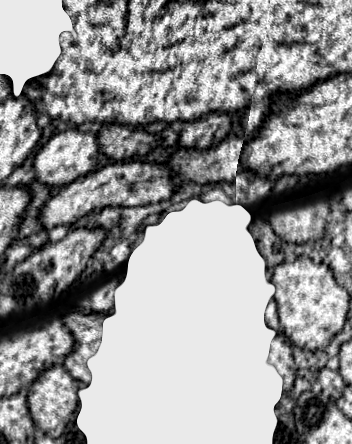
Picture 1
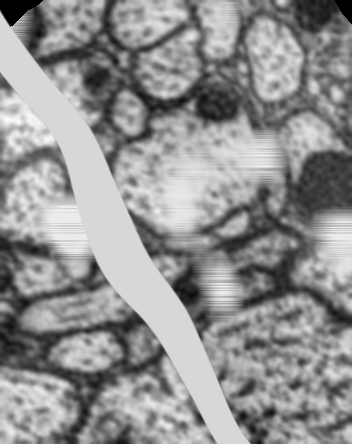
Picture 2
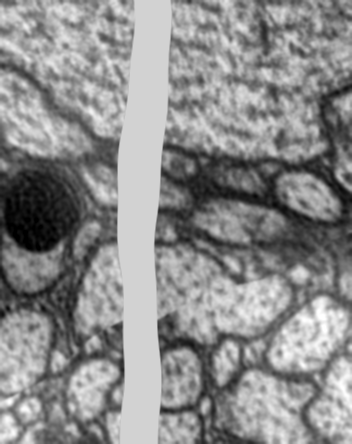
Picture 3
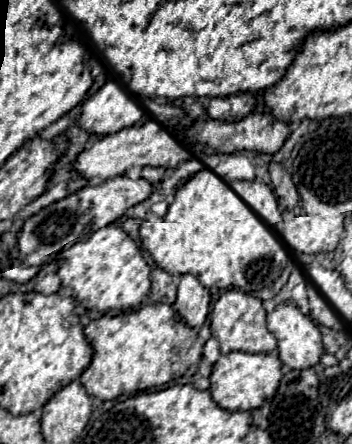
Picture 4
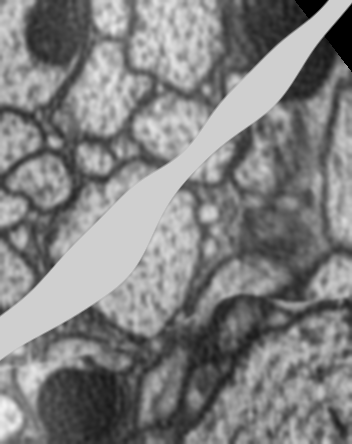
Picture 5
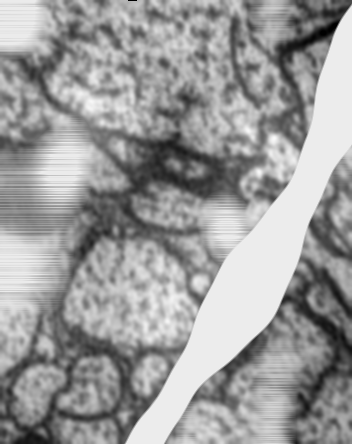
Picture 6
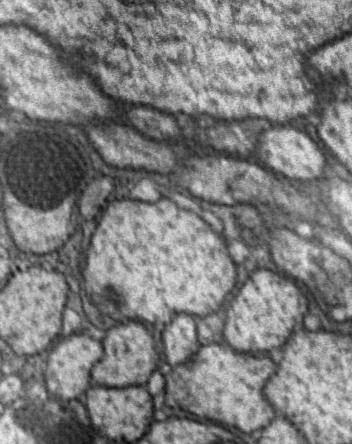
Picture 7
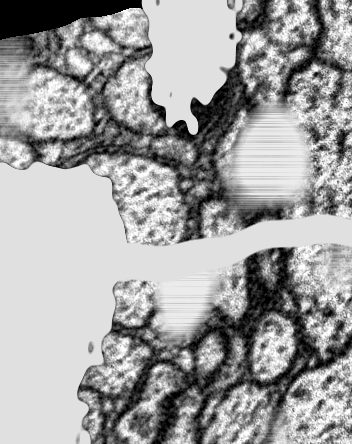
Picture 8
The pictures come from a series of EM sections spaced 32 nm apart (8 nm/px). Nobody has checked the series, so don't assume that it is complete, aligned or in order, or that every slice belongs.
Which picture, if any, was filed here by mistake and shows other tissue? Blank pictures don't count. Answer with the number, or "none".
none

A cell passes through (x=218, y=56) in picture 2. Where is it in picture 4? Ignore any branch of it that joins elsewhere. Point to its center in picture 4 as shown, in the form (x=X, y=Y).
(x=300, y=342)

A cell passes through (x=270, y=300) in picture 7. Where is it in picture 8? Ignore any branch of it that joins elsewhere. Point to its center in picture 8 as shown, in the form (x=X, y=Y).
(x=111, y=363)

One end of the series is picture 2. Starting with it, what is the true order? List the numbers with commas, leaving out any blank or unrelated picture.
2, 4, 1, 7, 3, 5, 8, 6

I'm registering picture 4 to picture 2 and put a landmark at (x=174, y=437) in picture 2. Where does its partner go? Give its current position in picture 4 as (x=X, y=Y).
(x=117, y=19)

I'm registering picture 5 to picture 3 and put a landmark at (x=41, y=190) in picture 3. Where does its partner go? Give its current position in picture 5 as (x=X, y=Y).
(x=89, y=423)

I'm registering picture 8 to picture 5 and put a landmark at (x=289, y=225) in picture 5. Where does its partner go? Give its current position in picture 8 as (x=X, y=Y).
(x=211, y=368)

